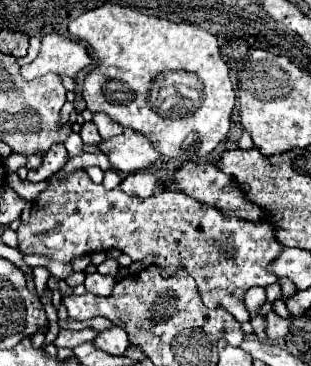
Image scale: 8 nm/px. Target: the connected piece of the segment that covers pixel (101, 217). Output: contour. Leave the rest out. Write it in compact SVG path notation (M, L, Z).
M83 169L73 171L71 175L61 179L47 179L47 189L33 199L29 221L21 221L17 229L17 241L17 249L23 255L43 255L63 263L69 263L87 253L93 255L95 251L103 249L119 249L121 253L129 255L133 263L151 257L149 265L159 267L163 277L171 277L179 269L185 269L197 281L197 289L205 307L215 309L221 305L239 323L249 321L249 313L243 305L245 291L253 285L271 285L277 281L277 277L267 271L267 265L283 251L283 245L279 245L279 241L275 239L275 229L271 223L251 223L239 217L227 217L215 207L207 207L205 203L199 203L185 193L167 189L149 199L131 197L121 189L107 191L103 185L95 185Z

